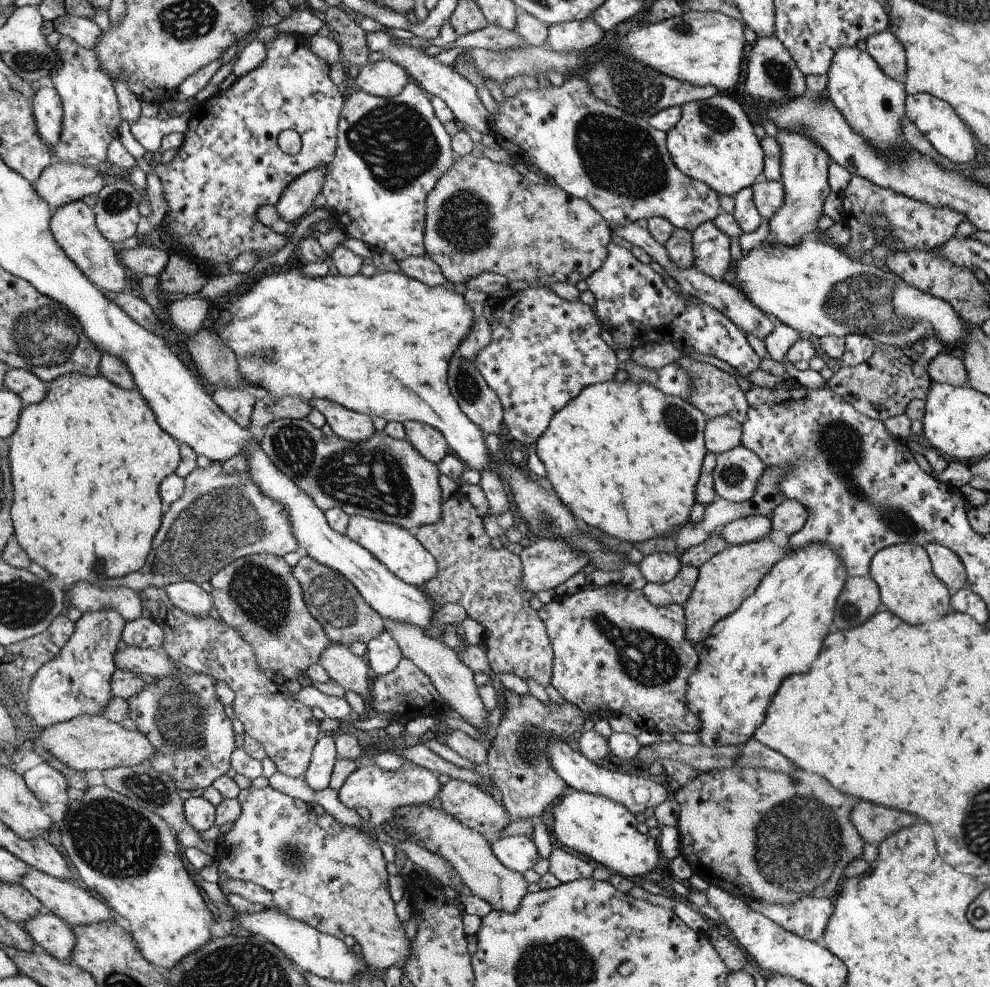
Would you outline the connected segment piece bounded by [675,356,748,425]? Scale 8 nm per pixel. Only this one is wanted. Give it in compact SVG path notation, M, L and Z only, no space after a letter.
M681 356L675 363L689 373L691 386L695 387L689 394L689 402L698 408L700 412L703 412L707 419L726 415L737 420L741 425L746 422L748 410L747 398L745 392L741 390L733 376L709 362L696 361L689 356Z

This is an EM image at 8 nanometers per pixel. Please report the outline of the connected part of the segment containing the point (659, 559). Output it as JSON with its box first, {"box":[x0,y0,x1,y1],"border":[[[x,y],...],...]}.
{"box":[639,553,681,583],"border":[[[652,553],[642,556],[639,569],[642,576],[651,583],[667,583],[681,569],[678,556],[672,553]]]}

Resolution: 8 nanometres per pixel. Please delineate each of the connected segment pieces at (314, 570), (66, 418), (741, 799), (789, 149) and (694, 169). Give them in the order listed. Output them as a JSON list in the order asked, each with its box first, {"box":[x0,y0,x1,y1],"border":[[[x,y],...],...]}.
[{"box":[293,553,385,647],"border":[[[303,553],[298,564],[293,566],[293,575],[301,585],[309,611],[322,624],[333,644],[340,643],[347,647],[353,642],[368,644],[385,631],[383,618],[342,573],[321,565],[317,560]]]},{"box":[9,372,181,592],"border":[[[71,372],[68,375],[62,375],[48,383],[48,395],[42,402],[23,408],[17,430],[9,439],[11,440],[10,468],[14,468],[13,521],[17,527],[14,538],[31,558],[31,562],[36,562],[38,566],[42,566],[44,570],[55,576],[56,581],[66,592],[78,582],[84,581],[103,586],[103,580],[106,578],[124,576],[144,567],[145,560],[152,550],[153,540],[159,531],[158,528],[161,528],[162,500],[158,496],[158,486],[162,480],[177,470],[178,462],[181,462],[181,452],[178,452],[179,442],[161,427],[152,405],[138,389],[122,388],[102,374],[88,376]]]},{"box":[672,766,863,904],"border":[[[732,766],[729,769],[713,769],[708,772],[701,772],[683,787],[672,789],[674,798],[680,804],[680,814],[678,821],[678,832],[680,835],[680,855],[691,866],[693,874],[703,878],[709,885],[719,886],[724,891],[731,892],[732,895],[739,896],[746,900],[764,899],[768,904],[797,903],[802,897],[828,897],[835,901],[840,892],[844,870],[848,863],[860,858],[863,854],[863,840],[852,824],[850,813],[853,811],[855,800],[846,793],[836,790],[826,778],[819,774],[794,769],[789,773],[779,773],[765,768],[746,768]]]},{"box":[766,129,832,247],"border":[[[777,129],[775,136],[781,148],[781,183],[785,188],[783,205],[775,212],[770,219],[770,234],[766,243],[782,243],[787,247],[793,247],[800,242],[804,234],[816,232],[818,230],[818,220],[823,214],[823,206],[826,197],[832,192],[829,185],[829,166],[832,162],[828,153],[814,139],[798,131],[789,131],[786,129]]]},{"box":[666,93,764,196],"border":[[[728,93],[683,104],[681,117],[667,133],[666,148],[678,170],[690,178],[706,183],[719,195],[735,196],[743,188],[751,187],[761,179],[764,170],[764,151],[754,133],[754,126],[744,113],[744,108]]]}]

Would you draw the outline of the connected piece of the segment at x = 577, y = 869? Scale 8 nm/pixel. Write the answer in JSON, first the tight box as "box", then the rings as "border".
{"box":[548,846,594,883],"border":[[[554,846],[548,860],[550,874],[558,878],[561,883],[589,879],[594,872],[590,862],[566,852],[562,847]]]}

